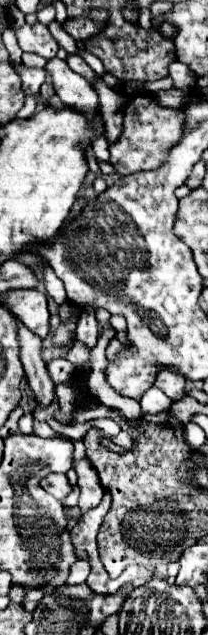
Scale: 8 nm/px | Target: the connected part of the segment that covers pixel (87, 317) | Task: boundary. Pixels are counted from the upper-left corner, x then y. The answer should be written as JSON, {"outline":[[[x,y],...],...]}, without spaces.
{"outline":[[[85,309],[77,321],[77,329],[75,329],[75,337],[79,341],[83,341],[87,347],[93,347],[97,337],[99,337],[99,323],[95,319],[95,313],[91,309]]]}

